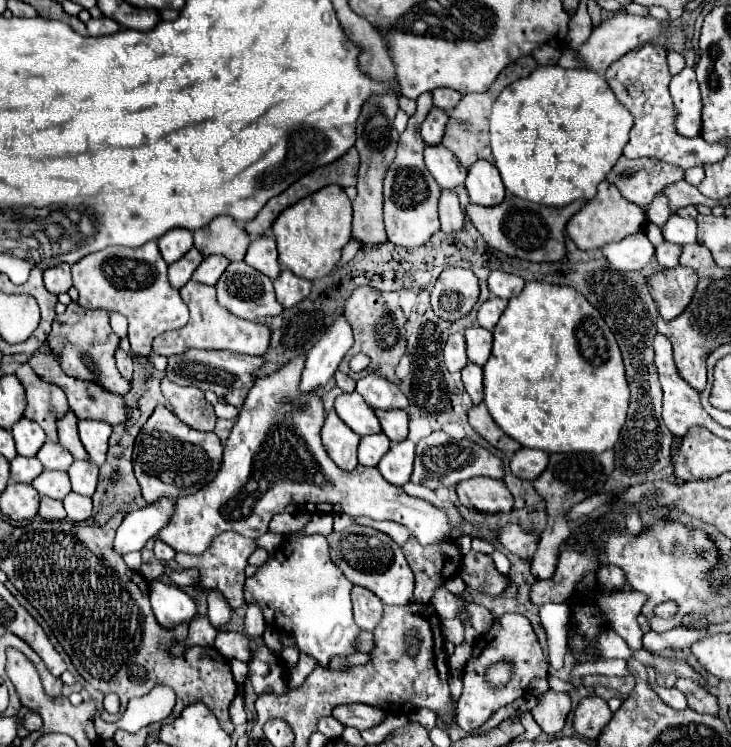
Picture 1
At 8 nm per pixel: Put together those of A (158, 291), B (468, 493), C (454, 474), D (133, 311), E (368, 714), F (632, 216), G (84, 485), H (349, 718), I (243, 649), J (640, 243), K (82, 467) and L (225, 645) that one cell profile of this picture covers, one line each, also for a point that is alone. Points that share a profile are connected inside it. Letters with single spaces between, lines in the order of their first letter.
A D
B
C
E H
F
G K
I L
J

